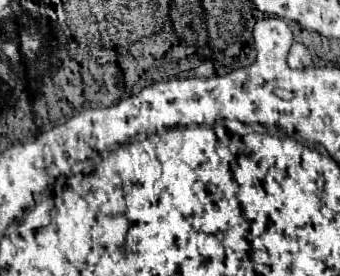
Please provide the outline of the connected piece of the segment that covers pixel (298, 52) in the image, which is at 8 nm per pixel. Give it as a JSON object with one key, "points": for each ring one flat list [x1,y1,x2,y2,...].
{"points":[[293,44,289,50,287,62,291,68,307,68,311,66,311,54,306,46]]}

